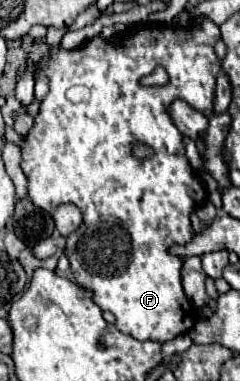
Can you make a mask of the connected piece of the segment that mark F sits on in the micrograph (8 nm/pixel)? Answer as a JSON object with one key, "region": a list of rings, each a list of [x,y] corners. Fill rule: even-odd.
{"region":[[[204,20],[202,24],[190,28],[190,30],[170,30],[170,28],[144,28],[144,30],[138,30],[134,32],[124,46],[112,46],[110,42],[102,40],[100,36],[94,36],[90,42],[86,42],[84,46],[76,48],[76,50],[58,50],[56,46],[48,46],[48,44],[40,44],[40,42],[34,42],[30,48],[27,49],[26,58],[24,64],[18,73],[17,82],[22,77],[26,68],[30,64],[34,64],[36,60],[42,58],[42,54],[46,54],[48,50],[52,52],[52,62],[40,70],[40,72],[48,72],[50,76],[50,92],[46,94],[46,98],[40,102],[40,110],[38,114],[34,116],[34,126],[32,130],[28,132],[24,144],[22,144],[22,162],[20,162],[20,168],[22,172],[26,174],[28,178],[28,196],[30,196],[30,202],[34,202],[34,206],[47,211],[53,212],[60,204],[76,204],[84,216],[84,222],[82,226],[68,236],[66,240],[66,258],[70,260],[70,266],[72,266],[72,272],[74,272],[74,280],[92,292],[92,298],[94,302],[102,308],[102,310],[108,310],[116,316],[116,328],[122,330],[124,334],[130,334],[134,336],[136,340],[156,340],[156,342],[166,342],[166,340],[172,340],[180,334],[186,334],[194,328],[194,324],[198,322],[198,310],[192,306],[192,302],[186,298],[184,290],[182,290],[182,284],[180,284],[180,268],[182,268],[182,258],[178,256],[172,256],[168,254],[168,246],[178,242],[178,244],[184,244],[192,238],[194,230],[192,230],[192,224],[190,224],[190,212],[192,208],[196,208],[196,192],[195,190],[204,190],[204,186],[200,178],[192,172],[186,156],[184,156],[184,144],[182,144],[182,134],[178,132],[178,128],[172,124],[168,112],[166,112],[166,106],[174,100],[174,98],[182,98],[186,100],[192,108],[200,110],[204,116],[210,116],[214,114],[212,110],[212,100],[214,100],[214,86],[216,86],[216,76],[220,72],[220,60],[218,56],[214,54],[214,42],[218,40],[220,36],[220,30],[216,24],[212,24],[210,20]],[[158,66],[162,66],[168,74],[168,82],[164,86],[144,86],[142,84],[142,78],[144,76],[150,76]],[[68,92],[86,92],[86,100],[80,100],[80,102],[72,102],[68,100]],[[132,140],[140,140],[140,142],[146,142],[148,146],[154,148],[154,156],[148,158],[148,160],[138,160],[132,156],[130,152],[130,142]]]}

